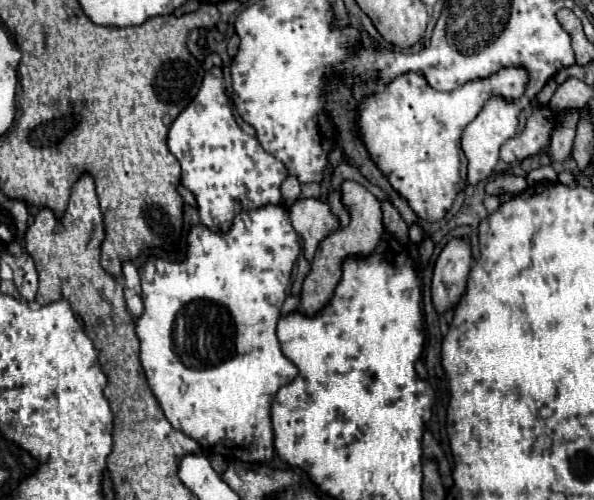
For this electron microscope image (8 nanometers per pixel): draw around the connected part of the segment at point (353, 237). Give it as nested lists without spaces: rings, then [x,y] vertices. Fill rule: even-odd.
[[[343,182],[343,202],[349,206],[351,210],[351,222],[345,228],[337,228],[335,232],[327,234],[321,244],[317,246],[315,258],[311,260],[311,270],[305,276],[303,282],[303,292],[301,292],[301,302],[299,302],[299,310],[307,316],[317,314],[333,296],[333,290],[337,286],[337,282],[341,280],[341,260],[349,254],[353,256],[369,256],[375,246],[379,244],[379,238],[385,230],[383,220],[381,220],[381,206],[379,200],[361,184],[357,182]]]

